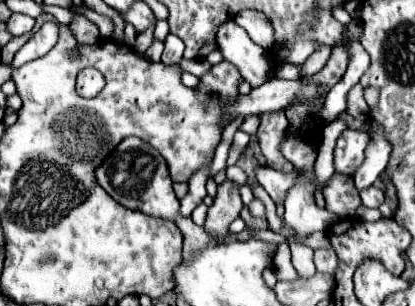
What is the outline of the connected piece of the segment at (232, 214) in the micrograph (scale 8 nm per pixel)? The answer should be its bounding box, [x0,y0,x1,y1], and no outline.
[204,180,244,242]

